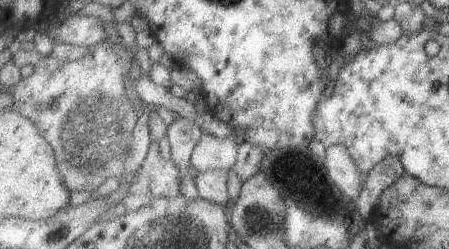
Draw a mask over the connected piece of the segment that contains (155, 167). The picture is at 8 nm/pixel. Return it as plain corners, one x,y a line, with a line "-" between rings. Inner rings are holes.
152,141
140,175
122,204
127,212
135,212
149,206
156,198
175,198
179,195
180,168
171,159
166,161
160,155
158,142

